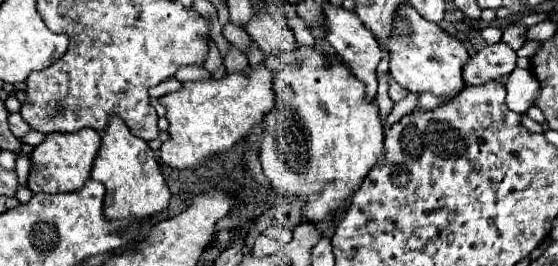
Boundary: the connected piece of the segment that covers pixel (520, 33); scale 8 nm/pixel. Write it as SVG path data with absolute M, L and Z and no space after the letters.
M522 26L506 28L502 34L502 42L508 44L512 50L518 50L526 42L526 28L522 28Z

